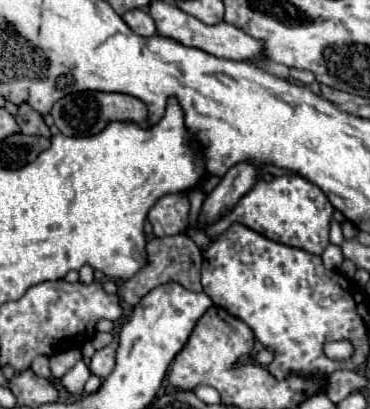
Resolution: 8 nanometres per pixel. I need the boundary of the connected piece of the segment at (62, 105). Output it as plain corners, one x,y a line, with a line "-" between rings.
85,91
85,93
73,93
63,99
59,99
53,105
51,117
55,119
57,129
67,137
91,137
103,131
111,121
129,121
143,125
147,119
147,107
143,101
123,95
123,93
99,93
99,91

